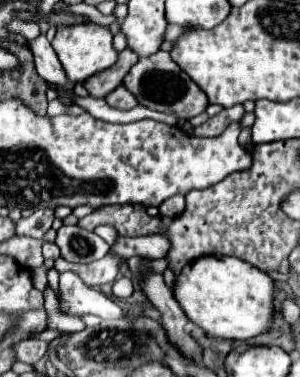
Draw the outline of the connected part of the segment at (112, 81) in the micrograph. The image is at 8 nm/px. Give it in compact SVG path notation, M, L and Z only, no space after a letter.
M127 47L119 53L119 61L113 67L101 71L99 75L91 75L83 81L83 87L91 93L91 97L107 97L107 93L111 93L115 87L123 83L123 77L129 73L135 61L139 61L137 53Z

